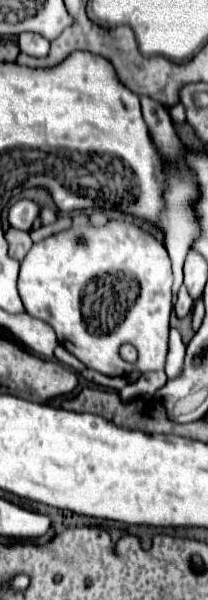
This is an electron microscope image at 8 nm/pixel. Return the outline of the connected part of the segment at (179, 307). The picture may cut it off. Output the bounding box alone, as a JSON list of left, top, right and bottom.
[174,285,192,319]

